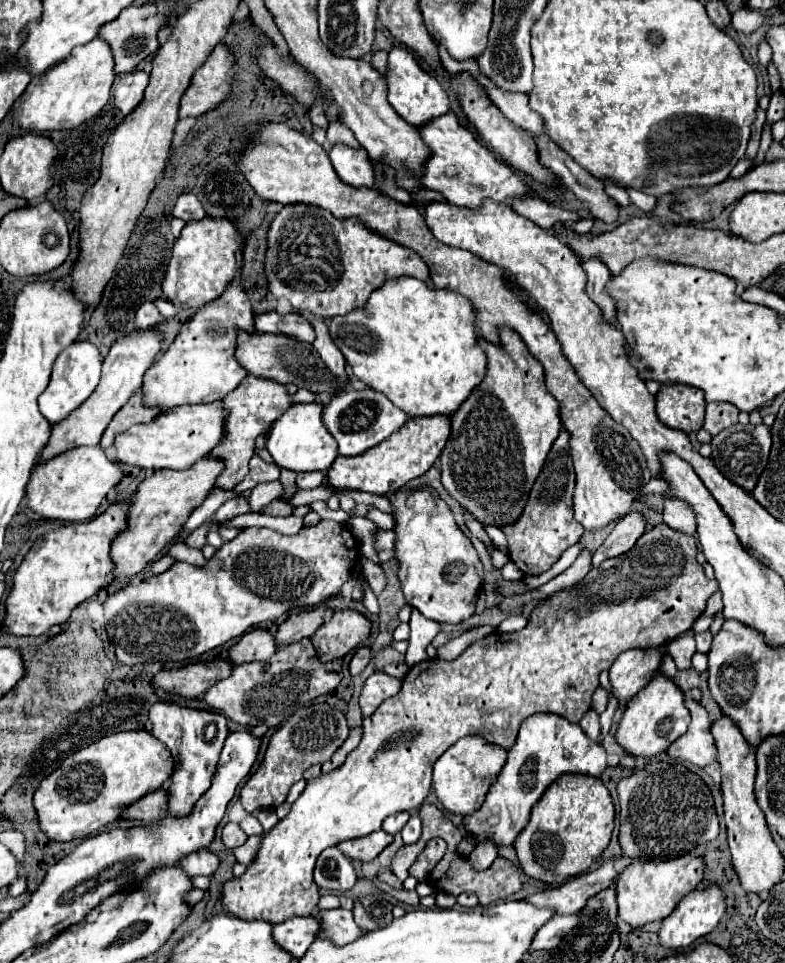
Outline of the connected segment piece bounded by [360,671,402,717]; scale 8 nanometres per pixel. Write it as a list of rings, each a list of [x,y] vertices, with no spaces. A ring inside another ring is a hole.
[[[376,671],[372,673],[366,683],[364,683],[364,689],[362,689],[362,695],[360,695],[360,709],[362,709],[362,717],[370,717],[378,705],[396,695],[400,691],[400,679],[384,673],[384,671]]]

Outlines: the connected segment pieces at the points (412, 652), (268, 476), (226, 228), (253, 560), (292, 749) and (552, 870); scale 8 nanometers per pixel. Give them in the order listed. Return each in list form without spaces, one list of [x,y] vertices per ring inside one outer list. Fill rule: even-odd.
[[[412,609],[412,617],[410,617],[410,647],[406,651],[406,665],[414,667],[416,663],[426,659],[426,647],[430,645],[430,641],[438,635],[440,627],[436,621],[426,619],[418,609]]]
[[[254,455],[250,459],[250,473],[246,475],[244,481],[240,481],[232,491],[248,491],[258,483],[266,483],[266,481],[276,481],[280,475],[280,467],[278,465],[270,465],[266,461],[262,461],[258,455]]]
[[[204,217],[200,221],[186,223],[182,235],[174,243],[172,259],[166,269],[164,295],[180,307],[200,309],[206,303],[218,299],[224,289],[236,279],[238,261],[236,251],[242,247],[242,233],[234,219],[226,217]]]
[[[320,521],[316,527],[302,527],[298,535],[286,537],[264,527],[246,527],[232,541],[224,543],[216,555],[202,567],[174,563],[168,571],[144,579],[140,585],[126,585],[104,603],[106,633],[118,633],[118,661],[122,665],[142,665],[148,661],[186,661],[218,645],[244,635],[250,627],[264,621],[276,621],[294,607],[312,607],[340,591],[348,581],[358,557],[356,539],[348,525]]]
[[[326,703],[298,709],[282,727],[276,729],[266,749],[262,765],[240,789],[240,803],[246,809],[246,813],[252,813],[256,809],[276,809],[278,805],[282,805],[290,787],[302,779],[304,771],[312,765],[328,761],[334,755],[334,751],[340,749],[346,737],[348,723],[340,709]]]
[[[566,773],[560,779],[556,779],[540,797],[540,801],[532,807],[528,825],[520,831],[520,835],[514,841],[514,849],[520,861],[522,871],[538,881],[560,885],[568,881],[568,877],[576,877],[580,873],[586,873],[588,867],[602,855],[602,851],[608,847],[610,837],[614,829],[614,805],[610,799],[608,789],[602,785],[598,777],[590,775],[578,775],[578,773]]]

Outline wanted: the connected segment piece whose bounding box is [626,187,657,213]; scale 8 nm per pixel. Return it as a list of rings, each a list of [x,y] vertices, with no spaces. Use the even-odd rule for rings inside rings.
[[[626,188],[633,205],[645,213],[650,213],[656,207],[657,200],[654,196],[647,195],[634,188]]]

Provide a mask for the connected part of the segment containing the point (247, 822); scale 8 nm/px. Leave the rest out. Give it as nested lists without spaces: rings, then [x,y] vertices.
[[[246,815],[246,819],[240,823],[240,827],[242,827],[242,831],[250,837],[250,835],[262,835],[264,833],[264,829],[262,829],[262,825],[258,823],[258,819],[254,819],[254,815]]]

